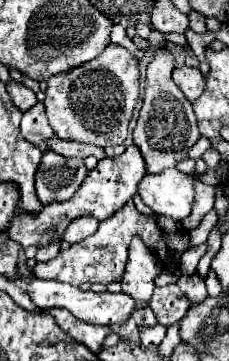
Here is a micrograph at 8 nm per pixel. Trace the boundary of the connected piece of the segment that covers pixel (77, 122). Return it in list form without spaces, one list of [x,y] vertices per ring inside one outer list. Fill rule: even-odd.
[[[108,44],[96,60],[72,68],[72,72],[60,72],[46,82],[46,116],[54,134],[62,140],[74,140],[94,146],[116,146],[126,140],[128,122],[138,102],[140,90],[140,68],[138,60],[116,44]],[[84,72],[106,72],[106,74],[84,74]]]

